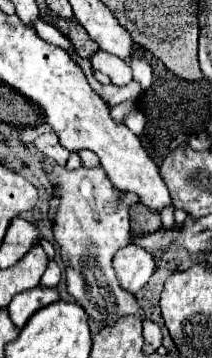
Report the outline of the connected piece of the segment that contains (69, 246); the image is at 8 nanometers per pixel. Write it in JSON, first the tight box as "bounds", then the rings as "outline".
{"bounds":[39,155,141,325],"outline":[[[39,155],[39,157],[41,157],[43,171],[51,181],[53,193],[59,197],[59,207],[57,207],[57,213],[55,213],[55,219],[53,219],[53,237],[61,245],[61,259],[65,261],[65,273],[67,273],[67,291],[75,297],[77,303],[81,303],[85,313],[89,317],[93,317],[99,325],[109,325],[109,323],[117,321],[117,317],[129,315],[129,313],[141,317],[139,303],[135,301],[135,297],[131,293],[121,289],[121,285],[119,285],[119,281],[115,277],[113,265],[111,265],[113,255],[131,241],[129,207],[133,203],[137,203],[139,197],[133,195],[133,193],[117,191],[113,187],[113,183],[107,179],[107,175],[105,175],[105,171],[101,167],[97,167],[97,169],[81,167],[81,169],[69,171],[65,167],[59,167],[47,155]]]}

